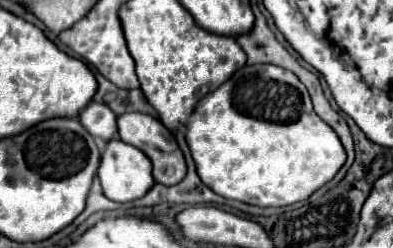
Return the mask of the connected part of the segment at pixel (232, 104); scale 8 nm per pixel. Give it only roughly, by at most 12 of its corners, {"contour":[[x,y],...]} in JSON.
{"contour":[[245,65],[185,139],[211,191],[311,197],[347,157],[305,85]]}

